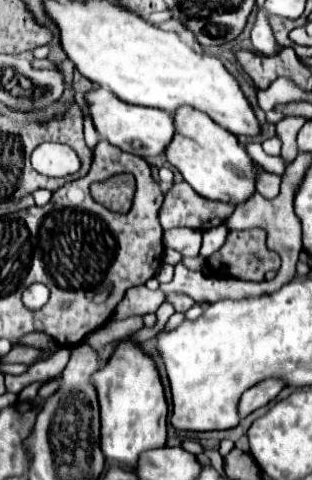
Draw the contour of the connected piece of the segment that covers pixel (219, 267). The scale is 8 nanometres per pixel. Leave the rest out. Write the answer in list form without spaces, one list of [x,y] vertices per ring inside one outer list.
[[[263,229],[229,231],[227,243],[209,257],[211,271],[219,277],[263,281],[267,271],[277,271],[281,259],[267,247]]]

